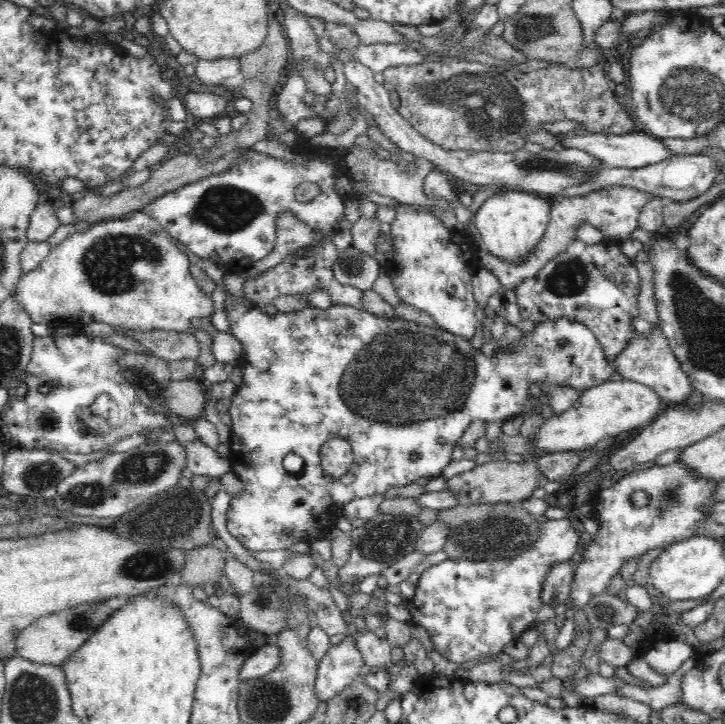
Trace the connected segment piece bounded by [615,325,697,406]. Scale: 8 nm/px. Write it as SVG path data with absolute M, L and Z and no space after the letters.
M653 325L649 335L638 332L627 342L627 347L615 358L615 370L626 380L639 382L654 389L669 406L681 405L697 398L689 376L682 371L680 361L670 350L666 335L657 325Z

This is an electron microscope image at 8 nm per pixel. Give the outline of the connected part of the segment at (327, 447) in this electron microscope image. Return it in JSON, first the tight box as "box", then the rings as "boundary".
{"box":[320,438,354,480],"boundary":[[[333,438],[321,446],[320,462],[322,470],[334,480],[342,478],[354,464],[352,445],[344,439]]]}

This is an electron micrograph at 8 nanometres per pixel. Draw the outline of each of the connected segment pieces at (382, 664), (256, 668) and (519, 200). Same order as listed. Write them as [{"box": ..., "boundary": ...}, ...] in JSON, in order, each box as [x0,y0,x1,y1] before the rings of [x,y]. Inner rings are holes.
[{"box":[357,632,392,674],"boundary":[[[358,632],[357,648],[364,660],[361,671],[369,674],[376,669],[385,669],[392,661],[392,646],[387,638],[379,638],[375,632]]]},{"box":[239,645,282,682],"boundary":[[[276,645],[261,646],[246,660],[239,679],[248,682],[271,674],[282,661],[281,649]]]},{"box":[475,190,551,262],"boundary":[[[508,190],[506,193],[496,194],[493,198],[486,200],[475,214],[475,223],[478,228],[477,241],[485,246],[490,253],[500,259],[509,262],[521,261],[526,255],[529,255],[533,248],[541,241],[541,236],[547,229],[547,224],[551,214],[549,199],[538,197],[534,194],[528,194],[520,190]]]}]

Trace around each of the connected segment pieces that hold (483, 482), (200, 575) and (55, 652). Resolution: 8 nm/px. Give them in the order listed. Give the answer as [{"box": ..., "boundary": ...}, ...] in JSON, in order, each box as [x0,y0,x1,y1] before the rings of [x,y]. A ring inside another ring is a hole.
[{"box":[446,457,547,504],"boundary":[[[528,457],[522,462],[510,462],[506,459],[489,461],[476,465],[468,472],[457,474],[447,479],[446,490],[453,492],[459,504],[494,504],[524,500],[530,497],[532,491],[538,486],[546,484],[547,480],[540,472],[534,457]]]},{"box":[182,545,225,587],"boundary":[[[202,545],[190,549],[185,554],[182,583],[193,587],[206,582],[216,584],[224,574],[225,558],[223,552],[214,545]]]},{"box":[14,600,115,666],"boundary":[[[108,600],[79,604],[73,606],[73,609],[38,618],[18,634],[14,645],[15,654],[42,665],[61,666],[86,643],[91,634],[98,631],[115,614],[114,608],[106,607],[106,604]]]}]

